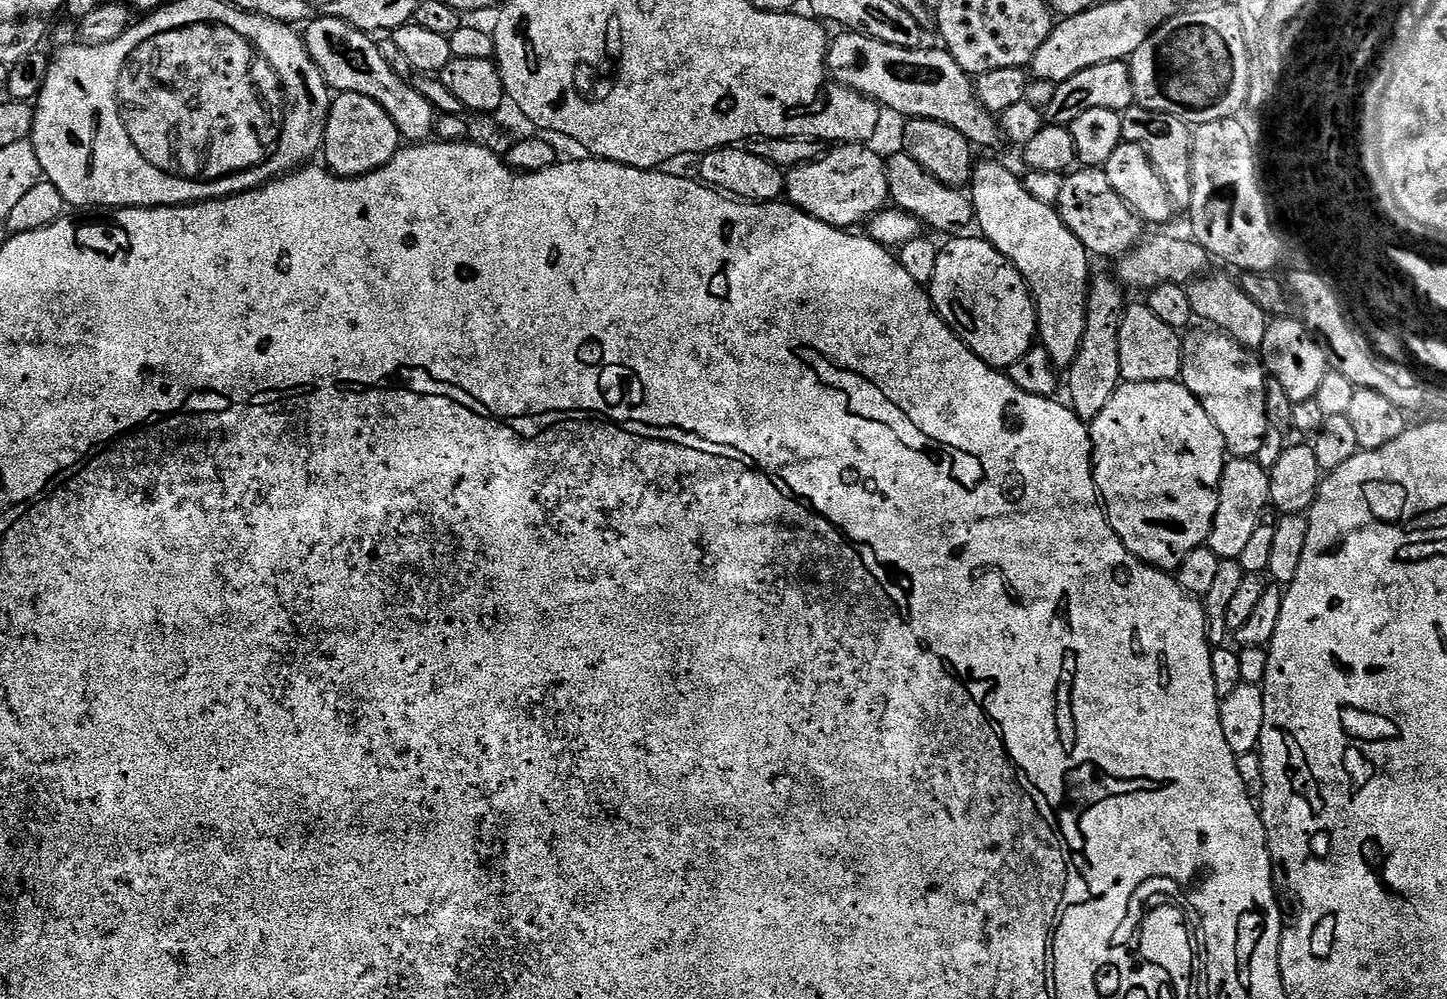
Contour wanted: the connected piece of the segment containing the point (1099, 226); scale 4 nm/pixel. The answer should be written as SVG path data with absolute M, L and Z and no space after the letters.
M1080 166L1069 171L1063 180L1064 185L1061 186L1056 200L1054 199L1054 207L1062 222L1066 222L1066 226L1076 235L1078 242L1082 242L1089 254L1093 257L1119 258L1140 243L1146 232L1144 221L1118 195L1114 186L1110 186L1106 174L1101 169Z

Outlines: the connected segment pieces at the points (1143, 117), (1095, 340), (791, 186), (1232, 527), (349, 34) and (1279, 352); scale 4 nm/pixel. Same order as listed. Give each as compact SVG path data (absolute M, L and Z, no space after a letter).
M1137 103L1121 112L1120 117L1123 143L1138 146L1147 154L1170 194L1173 209L1187 210L1194 194L1190 178L1193 125L1187 124L1182 118L1174 118L1174 114L1162 114L1162 110L1146 110Z
M1115 275L1091 277L1088 285L1088 309L1086 310L1086 330L1082 334L1082 346L1071 368L1067 369L1068 392L1072 395L1071 407L1078 418L1090 422L1110 402L1110 398L1120 387L1120 363L1118 362L1118 334L1126 307L1125 289Z
M841 143L825 151L820 159L791 169L786 176L787 203L796 205L806 214L835 228L855 229L877 212L883 212L889 203L888 165L885 157L864 144Z
M1232 458L1225 463L1224 473L1220 479L1220 493L1218 494L1218 510L1214 514L1212 533L1208 535L1206 547L1221 561L1239 561L1242 550L1246 550L1247 543L1254 535L1254 530L1262 523L1260 516L1264 507L1269 507L1270 482L1269 469L1263 468L1254 458Z
M321 14L317 20L309 19L306 27L308 29L302 32L304 45L333 93L357 92L366 94L366 98L374 98L374 102L382 105L386 114L394 118L405 141L424 142L435 133L438 119L436 109L426 98L422 98L420 91L407 79L394 74L390 62L382 58L379 43L369 33L358 30L341 16L327 14Z
M1276 318L1269 323L1262 349L1262 363L1267 375L1282 384L1286 398L1292 405L1315 400L1318 385L1330 371L1328 353L1321 341L1296 318Z

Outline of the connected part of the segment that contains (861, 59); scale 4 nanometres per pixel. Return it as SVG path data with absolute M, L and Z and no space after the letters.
M845 31L839 34L829 45L827 65L833 79L840 84L868 96L887 111L889 108L903 118L949 124L977 149L990 147L996 136L998 140L997 117L984 108L983 102L976 96L973 77L964 72L958 62L954 62L948 51L931 46L890 46L862 32Z

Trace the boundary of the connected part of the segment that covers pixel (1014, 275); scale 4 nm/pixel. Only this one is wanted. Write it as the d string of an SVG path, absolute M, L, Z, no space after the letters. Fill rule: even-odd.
M968 234L957 235L952 238L957 240L950 241L945 248L943 245L938 251L938 262L934 266L934 278L930 285L932 307L960 341L978 358L982 358L982 362L997 370L1007 370L1037 343L1036 303L1032 301L1028 283L1020 271L989 240L979 235L964 235Z

